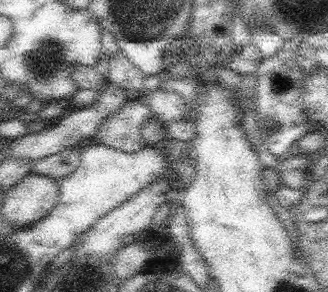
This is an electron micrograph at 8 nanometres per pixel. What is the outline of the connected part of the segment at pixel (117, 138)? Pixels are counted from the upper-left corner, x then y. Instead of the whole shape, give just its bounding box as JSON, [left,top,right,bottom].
[89,101,155,153]

